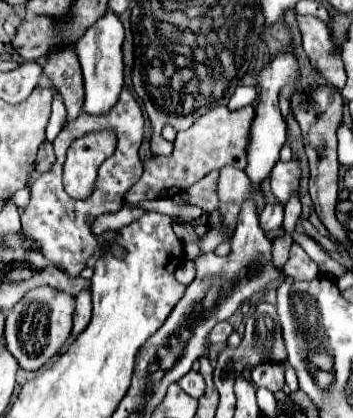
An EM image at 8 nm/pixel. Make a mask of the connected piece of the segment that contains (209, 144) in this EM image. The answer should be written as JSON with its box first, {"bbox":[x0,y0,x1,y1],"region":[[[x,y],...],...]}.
{"bbox":[124,105,254,203],"region":[[[224,105],[214,107],[206,115],[194,121],[194,125],[186,131],[178,131],[176,147],[168,157],[150,157],[144,161],[144,173],[136,185],[128,189],[124,201],[138,203],[144,199],[172,199],[180,191],[186,191],[190,185],[200,181],[212,169],[222,169],[224,165],[232,165],[236,169],[246,167],[246,143],[250,123],[254,119],[254,107],[242,107],[236,111],[228,111]]]}

